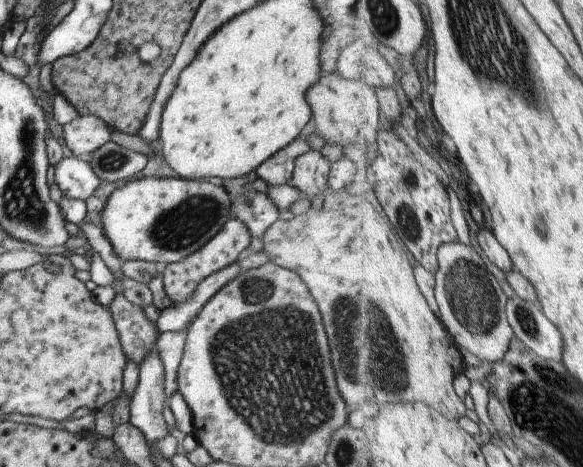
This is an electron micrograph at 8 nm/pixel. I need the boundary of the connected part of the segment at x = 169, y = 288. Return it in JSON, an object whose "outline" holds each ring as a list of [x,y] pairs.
{"outline":[[[232,216],[210,240],[206,241],[206,244],[202,245],[202,248],[198,248],[196,252],[188,254],[188,256],[183,257],[182,260],[178,262],[165,266],[162,271],[162,284],[166,298],[170,298],[172,305],[186,302],[186,300],[194,294],[194,288],[196,288],[202,280],[208,278],[213,272],[228,266],[228,264],[232,264],[232,262],[235,262],[242,254],[247,252],[250,239],[251,236],[244,224],[238,222],[238,220]]]}

